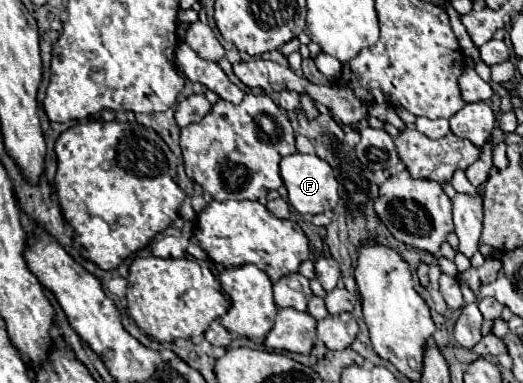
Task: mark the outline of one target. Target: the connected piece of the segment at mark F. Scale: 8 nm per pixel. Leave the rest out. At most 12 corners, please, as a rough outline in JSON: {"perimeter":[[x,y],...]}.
{"perimeter":[[317,155],[279,165],[289,203],[301,215],[335,209],[337,179]]}

